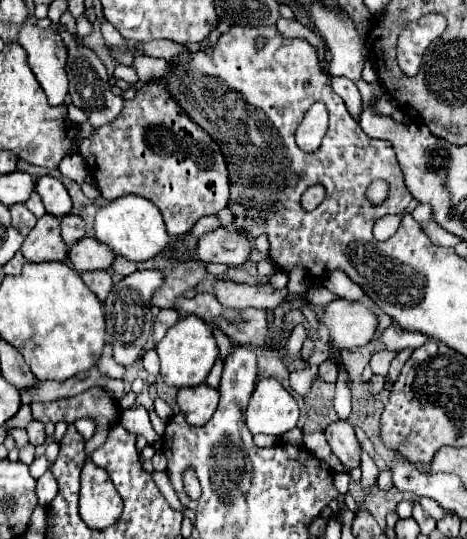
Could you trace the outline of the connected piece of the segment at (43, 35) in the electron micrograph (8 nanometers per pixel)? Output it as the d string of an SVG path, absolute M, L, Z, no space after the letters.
M23 26L19 44L27 52L27 62L47 94L51 106L61 106L67 96L67 46L57 30Z

